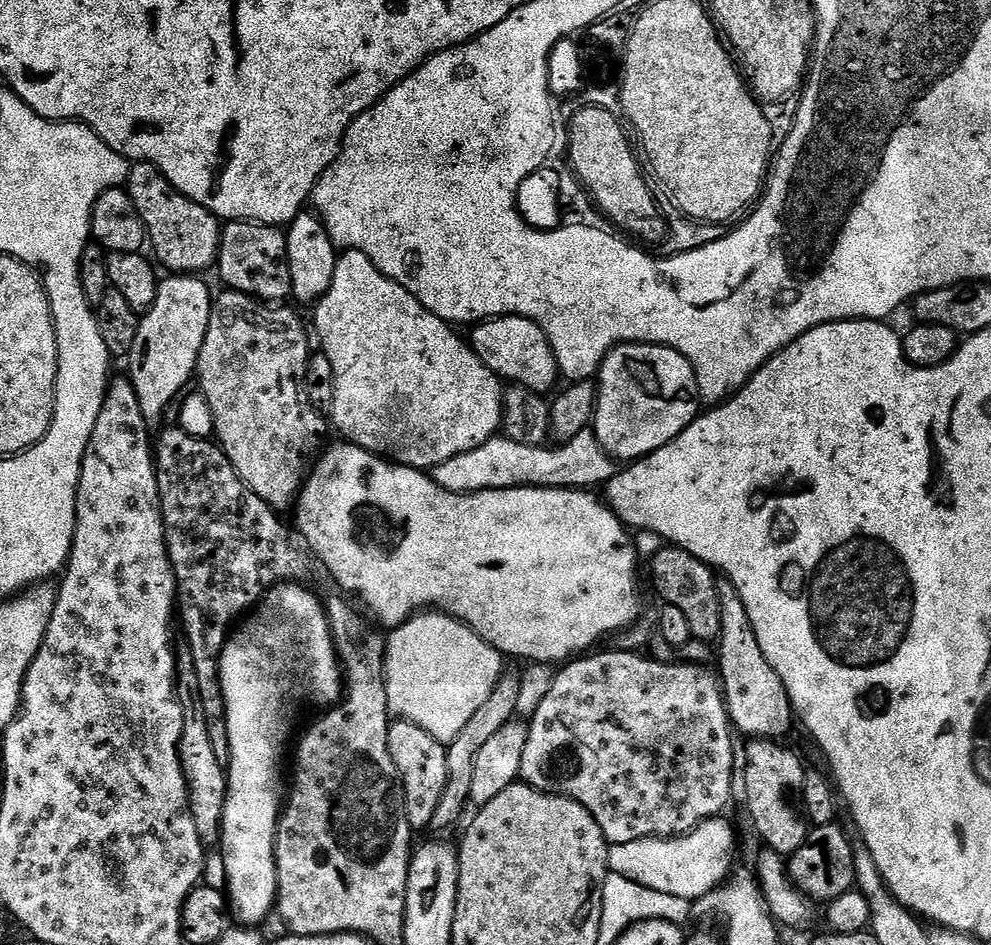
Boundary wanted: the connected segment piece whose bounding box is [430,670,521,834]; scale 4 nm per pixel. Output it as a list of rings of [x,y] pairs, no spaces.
[[[505,671],[501,675],[500,681],[494,686],[490,698],[486,698],[486,702],[482,702],[482,706],[478,706],[478,711],[470,717],[470,722],[466,722],[466,726],[462,726],[458,738],[454,738],[452,743],[447,745],[446,790],[442,790],[442,798],[438,802],[438,808],[434,810],[430,825],[431,831],[436,831],[436,834],[444,834],[447,828],[454,827],[459,822],[464,807],[469,807],[470,785],[474,779],[474,758],[478,758],[478,753],[482,751],[482,745],[493,734],[498,734],[498,730],[502,730],[502,726],[509,724],[517,715],[520,677],[519,671]]]

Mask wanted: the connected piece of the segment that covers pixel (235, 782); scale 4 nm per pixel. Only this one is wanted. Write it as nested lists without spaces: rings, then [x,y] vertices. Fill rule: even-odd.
[[[301,583],[277,584],[227,637],[218,661],[218,679],[228,725],[228,789],[226,806],[222,810],[218,855],[224,859],[226,866],[226,899],[231,919],[240,926],[260,926],[271,912],[273,915],[278,904],[276,821],[280,819],[282,797],[286,792],[284,751],[288,748],[288,735],[292,732],[288,711],[299,704],[331,706],[342,699],[342,669],[332,642],[325,605],[319,604]]]

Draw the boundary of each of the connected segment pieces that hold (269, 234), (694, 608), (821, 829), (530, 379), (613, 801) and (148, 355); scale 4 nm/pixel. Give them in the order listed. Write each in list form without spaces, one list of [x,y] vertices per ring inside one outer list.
[[[250,220],[225,223],[220,234],[220,254],[214,268],[220,271],[223,287],[233,292],[275,305],[292,296],[288,237],[279,227],[271,224],[253,224]]]
[[[664,546],[652,560],[652,584],[656,587],[657,594],[661,596],[665,605],[678,607],[686,614],[693,640],[719,641],[722,606],[716,585],[717,579],[717,573],[707,564],[694,558],[694,554],[675,546]]]
[[[839,823],[822,824],[809,831],[808,839],[793,856],[787,857],[788,875],[796,888],[809,901],[824,900],[831,902],[853,891],[856,883],[854,870],[854,844],[848,841],[848,836],[839,828]]]
[[[497,316],[475,325],[471,332],[470,343],[474,354],[478,354],[478,358],[482,358],[482,362],[501,381],[515,382],[541,394],[551,393],[557,387],[556,380],[561,379],[560,367],[546,334],[534,322],[521,316]]]
[[[596,650],[591,654],[581,655],[579,658],[565,663],[555,673],[555,680],[550,686],[550,692],[542,699],[542,704],[538,706],[537,712],[530,717],[526,751],[522,754],[520,780],[529,784],[531,788],[537,788],[540,792],[565,796],[586,806],[586,810],[590,810],[594,822],[598,822],[609,845],[630,844],[636,839],[648,837],[681,836],[694,830],[703,820],[719,817],[724,812],[723,808],[732,800],[731,775],[734,765],[734,749],[731,746],[731,736],[734,729],[732,719],[728,716],[728,707],[724,701],[719,675],[713,669],[711,672],[711,667],[708,664],[687,662],[663,664],[639,651],[600,651]]]
[[[172,274],[167,278],[169,280],[161,279],[159,281],[160,289],[154,298],[154,302],[149,306],[148,311],[140,316],[138,338],[134,338],[132,352],[126,357],[127,375],[138,394],[142,414],[148,420],[149,425],[152,426],[156,426],[156,423],[167,414],[168,407],[172,403],[175,405],[181,399],[182,393],[189,387],[187,384],[193,383],[196,375],[196,363],[202,350],[202,342],[206,342],[206,330],[210,326],[210,314],[212,313],[212,301],[214,299],[214,292],[211,292],[200,281],[203,279],[199,275]]]

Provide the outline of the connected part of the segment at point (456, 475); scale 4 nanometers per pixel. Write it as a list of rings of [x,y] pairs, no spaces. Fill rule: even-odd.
[[[591,427],[582,430],[578,438],[565,440],[560,448],[539,444],[523,444],[507,438],[493,438],[482,446],[450,462],[431,469],[430,475],[447,492],[481,492],[483,488],[574,488],[596,490],[613,480],[618,471],[617,461],[598,442]]]

